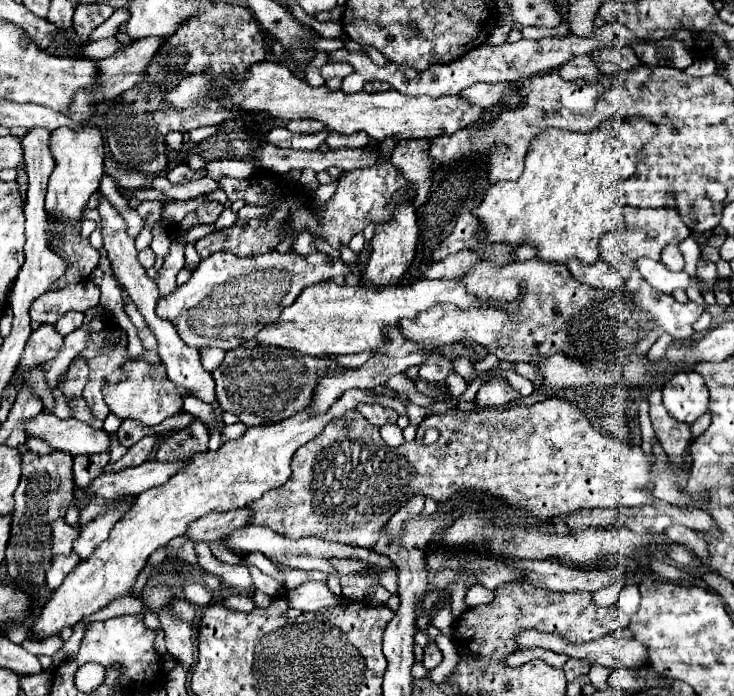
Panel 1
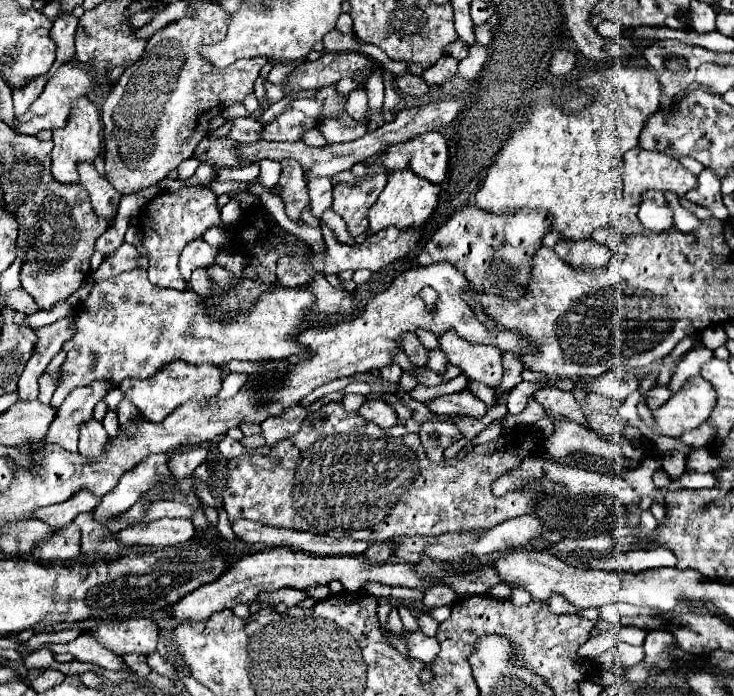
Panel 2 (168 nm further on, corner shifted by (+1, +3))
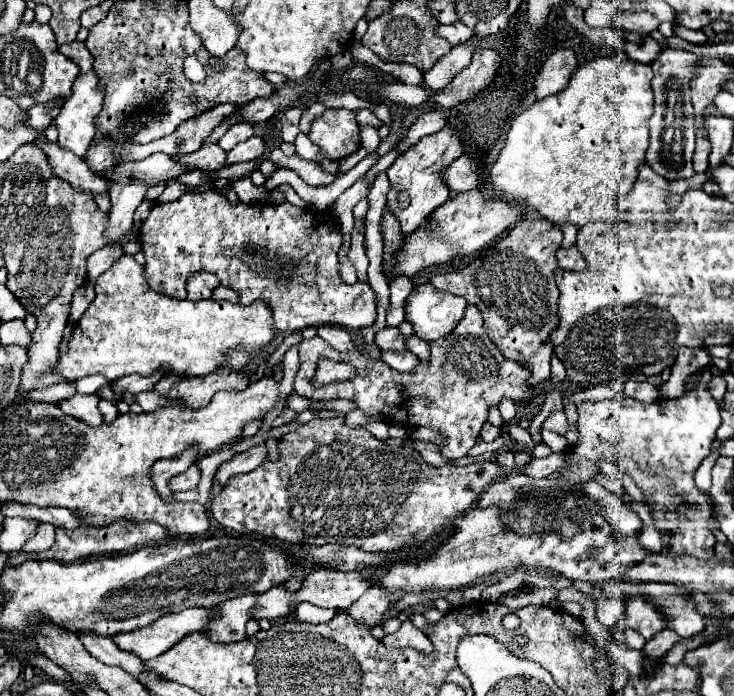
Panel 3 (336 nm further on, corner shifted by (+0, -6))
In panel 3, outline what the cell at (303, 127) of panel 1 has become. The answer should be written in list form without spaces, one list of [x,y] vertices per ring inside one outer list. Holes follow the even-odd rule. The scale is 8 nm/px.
[[[252,136],[252,138],[248,138],[246,142],[242,142],[240,146],[234,146],[234,148],[228,152],[228,166],[238,164],[238,162],[254,160],[254,158],[258,158],[258,156],[264,156],[264,152],[266,152],[264,140],[258,138],[258,136]]]

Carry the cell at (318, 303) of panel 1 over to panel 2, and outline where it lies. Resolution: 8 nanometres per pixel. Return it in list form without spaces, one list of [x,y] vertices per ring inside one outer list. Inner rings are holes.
[[[133,269],[127,273],[119,273],[117,277],[109,277],[93,285],[87,301],[79,307],[77,313],[77,333],[63,343],[63,351],[67,353],[61,365],[61,379],[57,391],[53,393],[51,405],[57,409],[67,393],[79,385],[91,385],[93,381],[107,381],[111,389],[119,385],[119,381],[127,377],[147,379],[157,373],[169,361],[181,359],[189,365],[223,365],[231,359],[239,361],[267,361],[267,359],[287,359],[291,355],[301,355],[307,351],[307,345],[299,343],[299,335],[291,335],[293,329],[299,329],[315,315],[315,295],[307,287],[291,287],[291,289],[275,289],[271,293],[263,293],[255,307],[245,317],[237,313],[229,319],[211,319],[205,313],[201,297],[191,291],[175,291],[161,289],[149,283],[145,269]]]

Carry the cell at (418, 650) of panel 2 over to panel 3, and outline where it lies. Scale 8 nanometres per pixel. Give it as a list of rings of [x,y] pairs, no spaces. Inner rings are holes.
[[[410,620],[402,622],[402,626],[398,628],[398,632],[384,636],[382,642],[388,648],[416,648],[420,652],[432,652],[430,640]]]

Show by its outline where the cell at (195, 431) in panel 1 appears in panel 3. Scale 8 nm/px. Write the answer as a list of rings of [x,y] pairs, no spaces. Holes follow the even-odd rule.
[[[192,464],[184,474],[172,478],[172,480],[168,482],[168,486],[170,486],[172,492],[178,492],[178,490],[190,490],[190,488],[194,488],[198,482],[200,482],[200,470],[198,470],[196,464]]]

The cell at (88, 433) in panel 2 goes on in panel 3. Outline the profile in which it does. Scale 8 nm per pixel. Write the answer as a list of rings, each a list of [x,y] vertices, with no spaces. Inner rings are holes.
[[[74,394],[72,398],[66,398],[60,402],[60,408],[64,414],[72,414],[74,418],[88,422],[90,426],[102,424],[102,414],[98,410],[98,396],[96,394]]]

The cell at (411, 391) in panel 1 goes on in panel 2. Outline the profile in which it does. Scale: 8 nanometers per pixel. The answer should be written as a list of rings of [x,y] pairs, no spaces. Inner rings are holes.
[[[461,391],[461,393],[453,393],[453,395],[441,395],[441,397],[425,401],[425,405],[429,407],[431,413],[437,413],[437,415],[459,413],[459,415],[467,415],[467,417],[483,417],[487,411],[487,405],[483,401],[479,401],[469,391]]]

